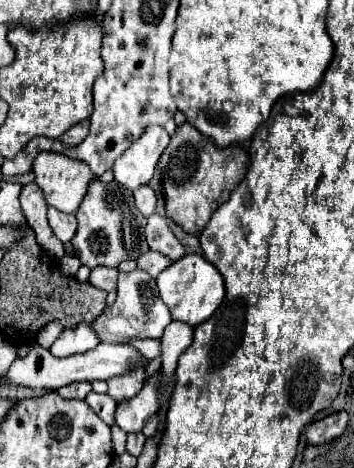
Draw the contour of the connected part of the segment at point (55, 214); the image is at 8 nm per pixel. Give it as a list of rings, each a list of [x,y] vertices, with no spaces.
[[[49,207],[47,211],[47,219],[49,219],[49,225],[53,229],[53,233],[63,241],[71,241],[73,235],[75,235],[75,229],[77,229],[77,221],[75,221],[75,215],[67,215],[55,207]]]

